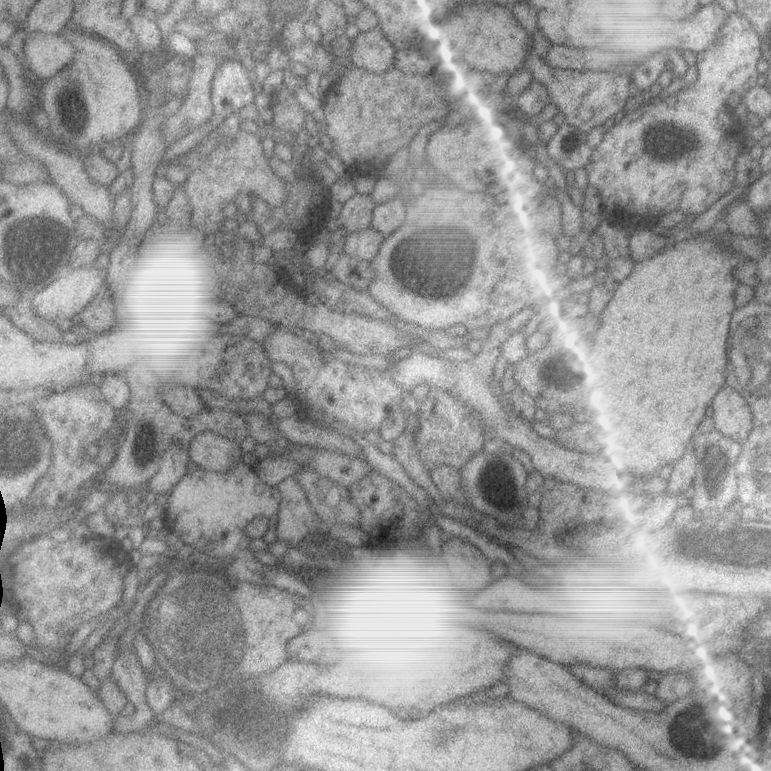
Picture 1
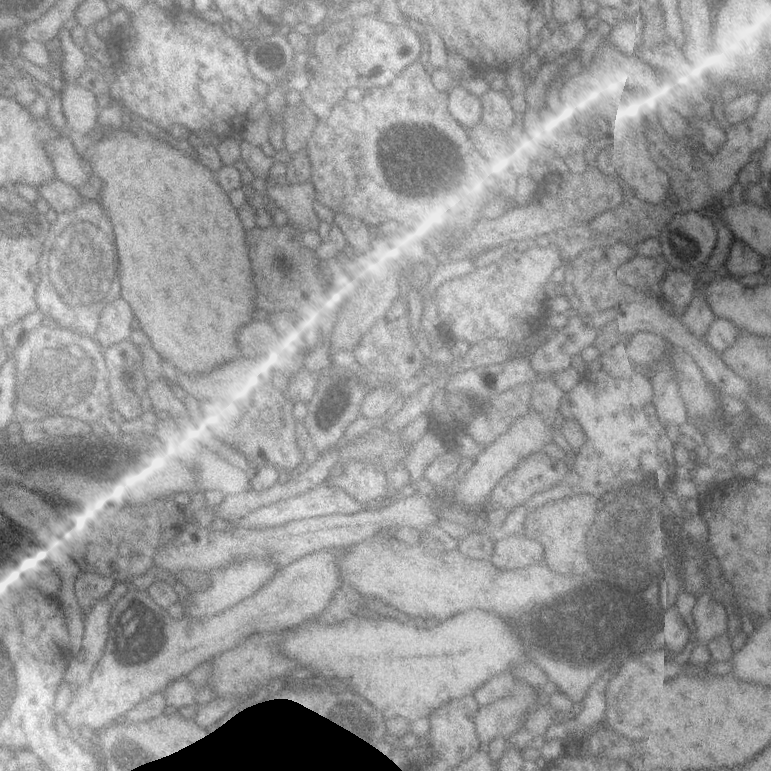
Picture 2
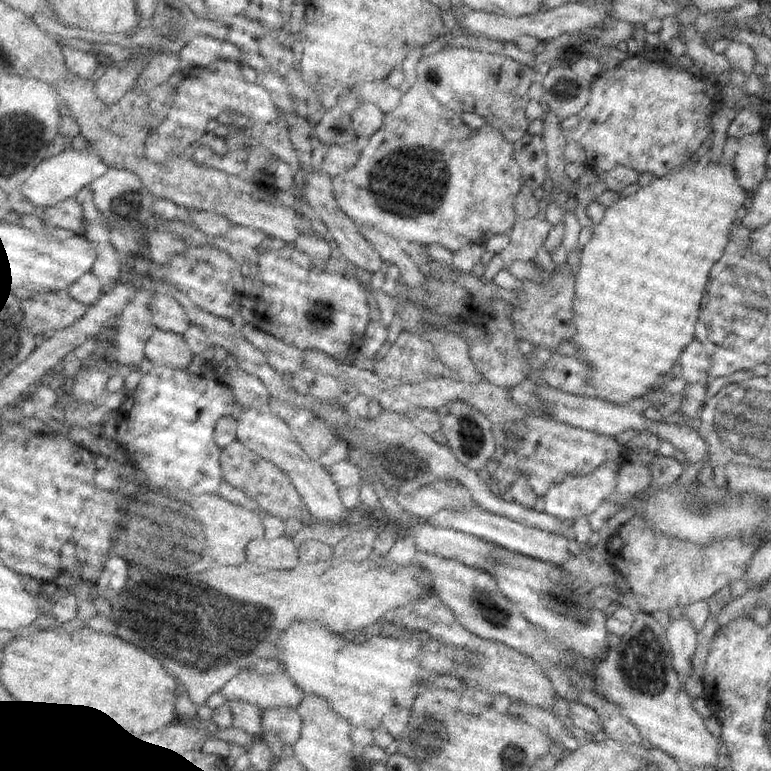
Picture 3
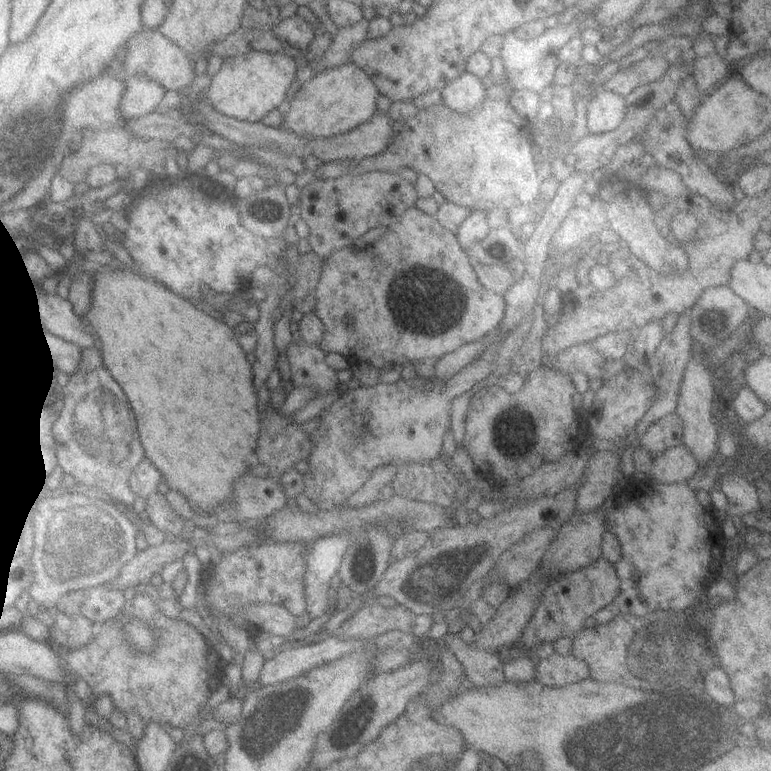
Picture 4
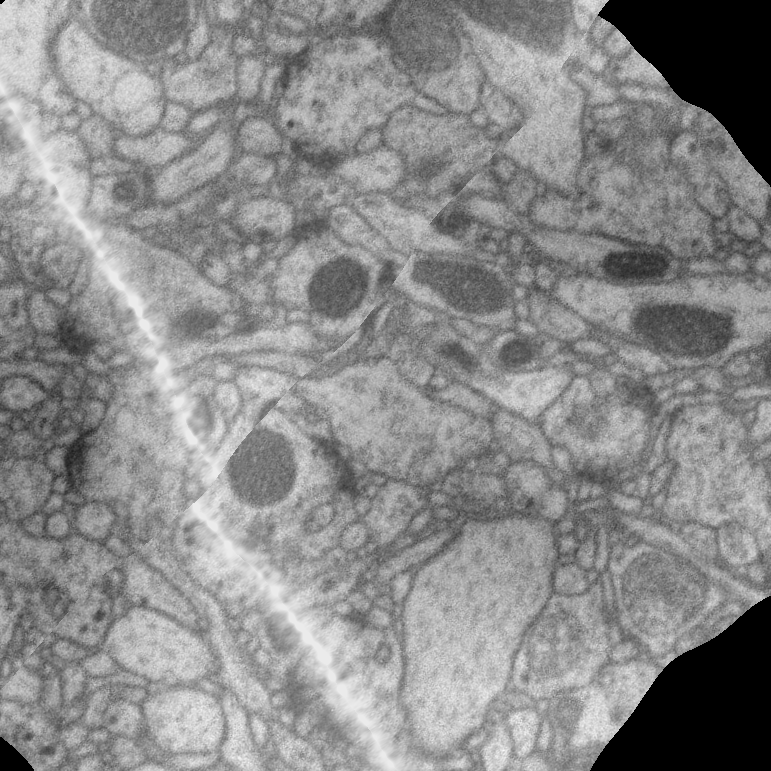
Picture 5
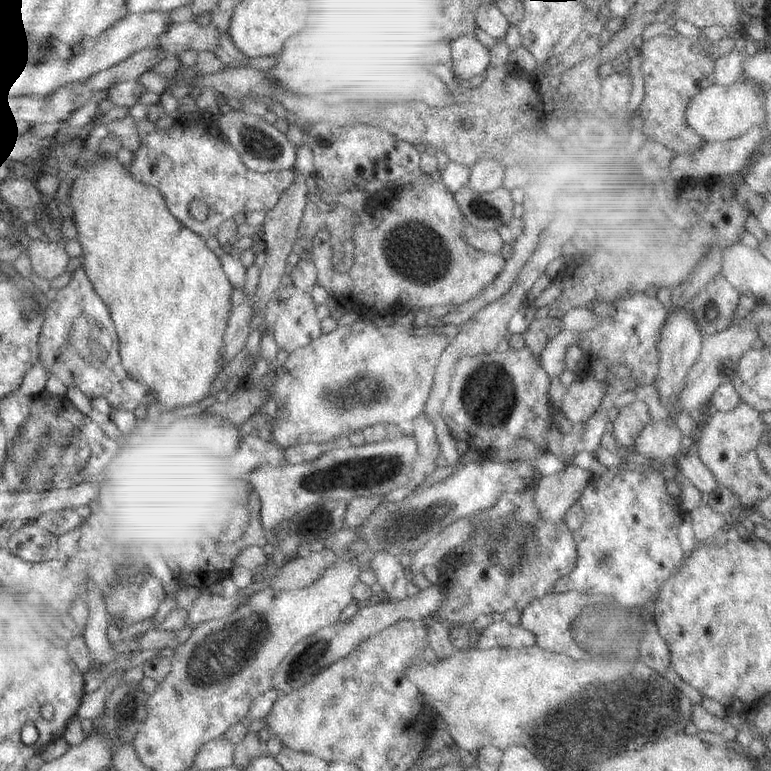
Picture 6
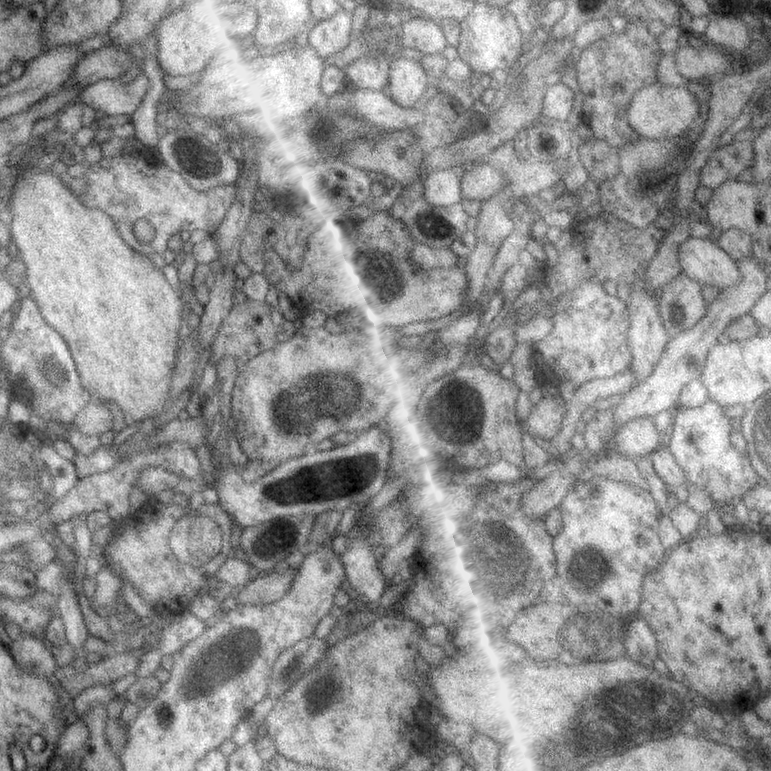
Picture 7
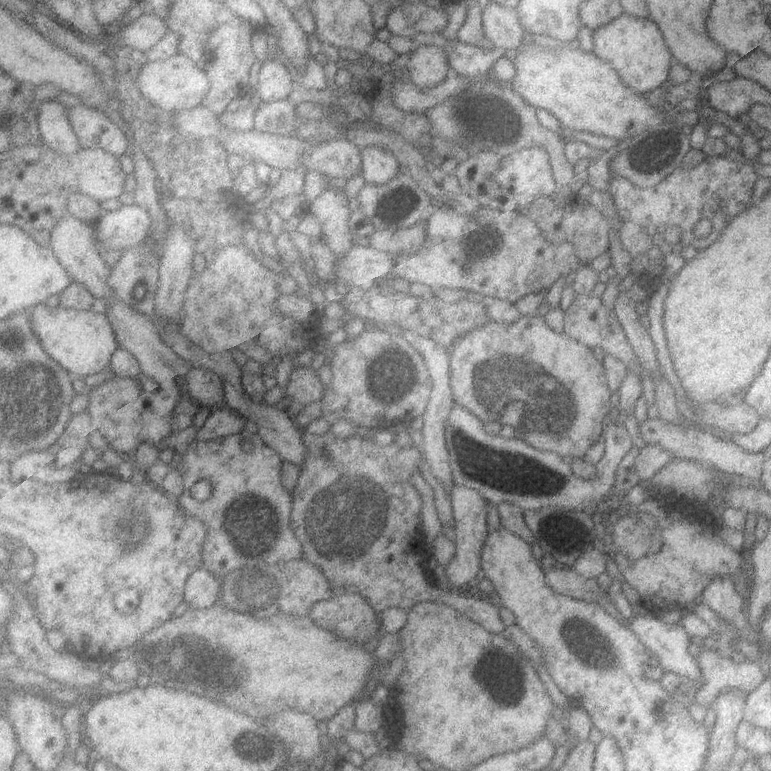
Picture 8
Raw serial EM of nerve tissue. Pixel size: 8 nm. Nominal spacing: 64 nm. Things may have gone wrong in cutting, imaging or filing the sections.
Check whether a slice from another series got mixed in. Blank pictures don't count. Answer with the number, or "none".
none

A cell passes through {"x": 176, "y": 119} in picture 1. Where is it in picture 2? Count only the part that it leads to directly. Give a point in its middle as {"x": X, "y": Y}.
{"x": 653, "y": 33}

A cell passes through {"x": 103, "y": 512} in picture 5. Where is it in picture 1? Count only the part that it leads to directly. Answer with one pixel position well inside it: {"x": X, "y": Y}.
{"x": 372, "y": 50}

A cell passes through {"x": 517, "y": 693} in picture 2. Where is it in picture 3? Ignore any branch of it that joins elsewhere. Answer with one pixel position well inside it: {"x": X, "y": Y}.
{"x": 286, "y": 723}

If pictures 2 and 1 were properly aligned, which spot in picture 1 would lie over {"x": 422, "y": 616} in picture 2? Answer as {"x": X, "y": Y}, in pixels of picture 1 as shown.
{"x": 412, "y": 709}

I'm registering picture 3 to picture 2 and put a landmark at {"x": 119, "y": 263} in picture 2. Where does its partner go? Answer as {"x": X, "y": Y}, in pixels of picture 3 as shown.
{"x": 699, "y": 306}

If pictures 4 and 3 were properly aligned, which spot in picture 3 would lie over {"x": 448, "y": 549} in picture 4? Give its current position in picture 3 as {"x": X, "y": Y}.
{"x": 388, "y": 430}

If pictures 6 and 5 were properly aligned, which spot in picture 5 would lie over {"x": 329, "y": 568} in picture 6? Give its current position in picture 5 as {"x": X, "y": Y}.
{"x": 549, "y": 311}

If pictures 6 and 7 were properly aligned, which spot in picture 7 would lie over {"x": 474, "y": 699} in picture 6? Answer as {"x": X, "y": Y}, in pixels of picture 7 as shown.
{"x": 462, "y": 694}

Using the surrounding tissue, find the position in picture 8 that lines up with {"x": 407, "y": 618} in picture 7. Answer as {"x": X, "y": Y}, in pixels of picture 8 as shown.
{"x": 421, "y": 601}

